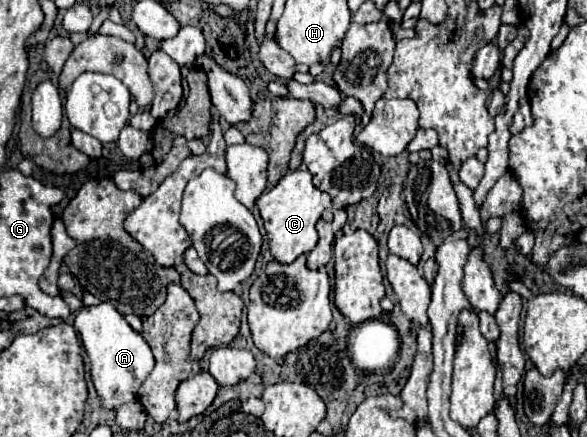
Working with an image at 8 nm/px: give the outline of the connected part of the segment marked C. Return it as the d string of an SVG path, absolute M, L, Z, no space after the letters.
M297 168L293 172L287 172L277 186L263 192L257 200L263 226L267 230L269 248L275 260L281 264L291 264L299 254L307 254L317 246L317 230L315 224L321 218L321 212L331 206L331 198L327 192L321 192L313 186L311 174L307 168Z

